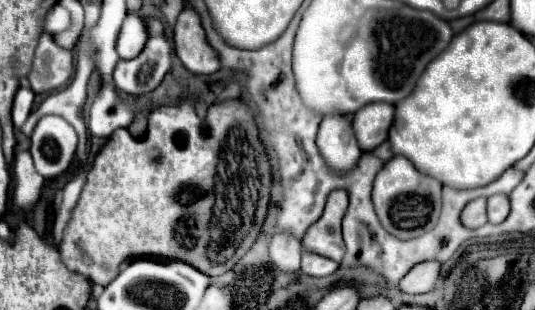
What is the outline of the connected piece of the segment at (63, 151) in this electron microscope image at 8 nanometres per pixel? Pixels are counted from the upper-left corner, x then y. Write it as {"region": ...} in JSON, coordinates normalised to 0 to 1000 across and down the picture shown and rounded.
{"region":[[[86,371],[71,390],[58,439],[56,494],[71,558],[105,571],[127,545],[142,487],[138,410],[108,371]]]}

